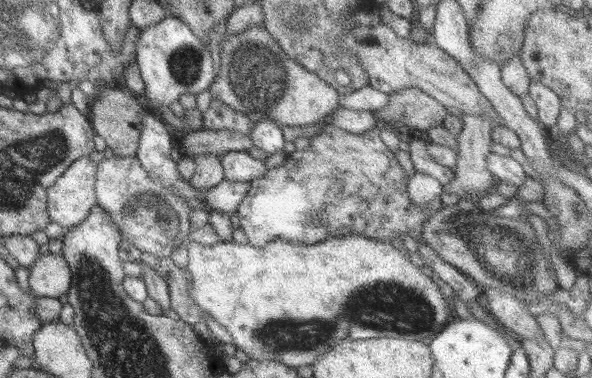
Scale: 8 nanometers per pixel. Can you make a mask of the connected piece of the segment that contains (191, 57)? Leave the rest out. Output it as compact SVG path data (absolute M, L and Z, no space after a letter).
M167 16L156 25L140 29L136 55L136 64L145 83L144 96L151 101L146 107L151 111L157 105L169 107L184 93L196 95L206 91L217 76L209 49L178 17Z

